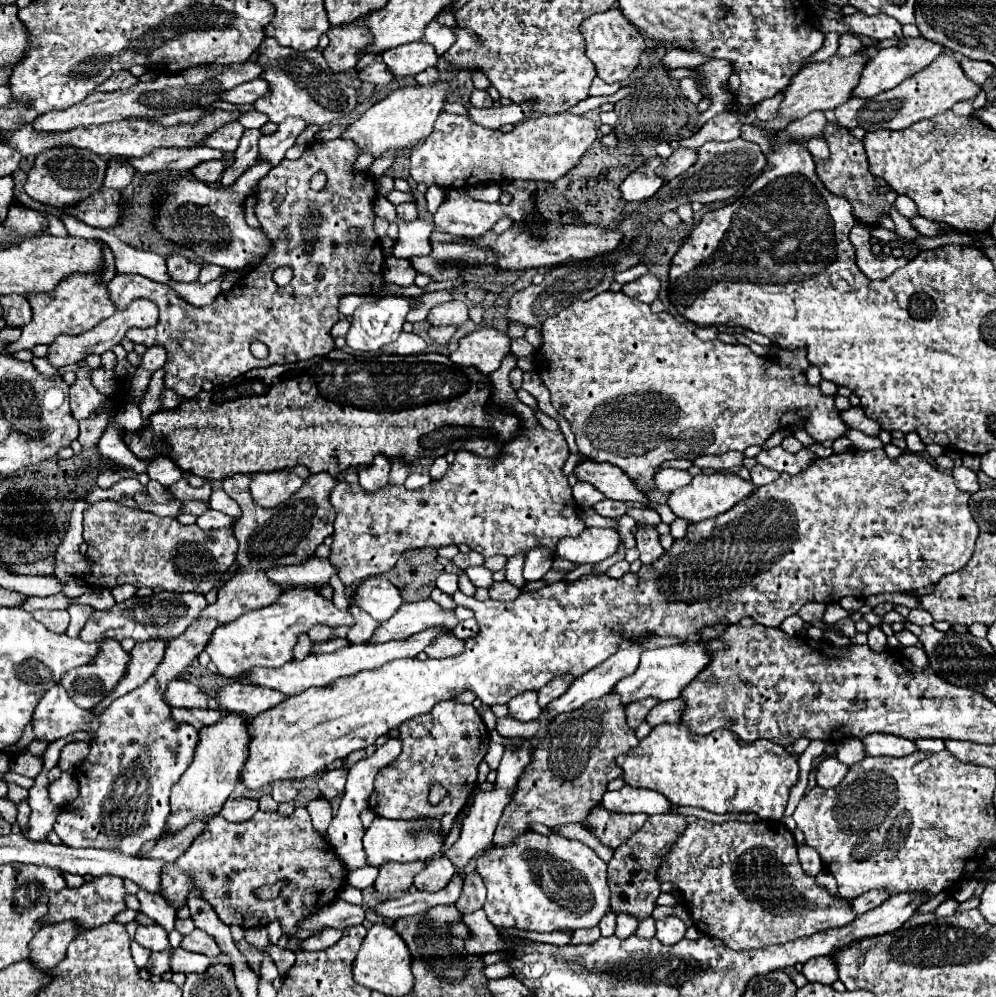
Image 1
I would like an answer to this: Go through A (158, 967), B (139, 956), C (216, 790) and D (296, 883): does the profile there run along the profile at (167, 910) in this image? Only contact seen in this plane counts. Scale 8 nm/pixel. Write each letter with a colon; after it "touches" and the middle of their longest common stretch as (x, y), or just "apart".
A: apart
B: apart
C: apart
D: touches (168, 901)

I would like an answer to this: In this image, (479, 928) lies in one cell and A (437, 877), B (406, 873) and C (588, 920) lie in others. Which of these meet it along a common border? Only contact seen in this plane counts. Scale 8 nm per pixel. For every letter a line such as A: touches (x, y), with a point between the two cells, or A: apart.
A: apart
B: apart
C: touches (489, 920)

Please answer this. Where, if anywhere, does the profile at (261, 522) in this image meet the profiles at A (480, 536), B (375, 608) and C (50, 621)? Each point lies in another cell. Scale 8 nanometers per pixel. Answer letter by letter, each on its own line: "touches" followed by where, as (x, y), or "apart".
A: touches (332, 506)
B: apart
C: apart

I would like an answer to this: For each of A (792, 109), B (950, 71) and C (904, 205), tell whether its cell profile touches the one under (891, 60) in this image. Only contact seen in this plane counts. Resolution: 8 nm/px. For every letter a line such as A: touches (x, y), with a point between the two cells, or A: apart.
A: touches (858, 79)
B: touches (899, 82)
C: apart

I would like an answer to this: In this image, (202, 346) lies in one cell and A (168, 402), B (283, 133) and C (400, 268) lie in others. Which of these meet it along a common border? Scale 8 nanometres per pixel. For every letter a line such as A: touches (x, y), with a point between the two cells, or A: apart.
A: touches (175, 392)
B: touches (278, 164)
C: touches (382, 269)

